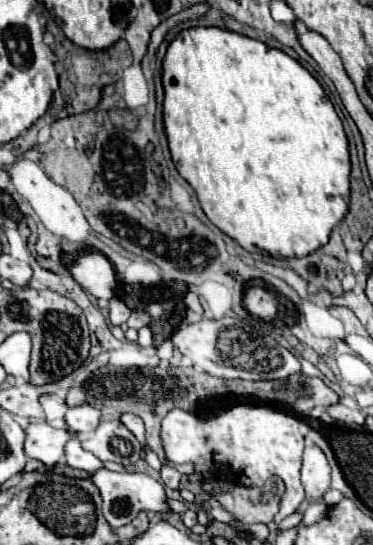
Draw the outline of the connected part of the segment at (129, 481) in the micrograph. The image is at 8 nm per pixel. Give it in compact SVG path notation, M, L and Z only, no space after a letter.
M101 469L101 471L93 473L91 481L101 491L103 517L107 519L107 523L111 527L123 527L123 525L131 523L139 511L171 513L171 507L169 507L167 497L165 497L165 487L149 475L143 475L143 473L113 473L109 469Z

